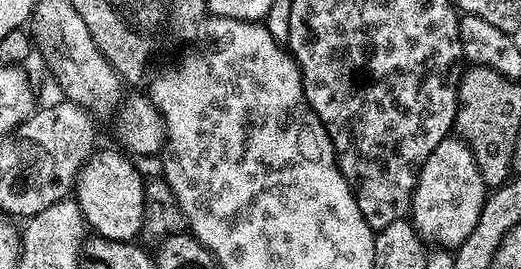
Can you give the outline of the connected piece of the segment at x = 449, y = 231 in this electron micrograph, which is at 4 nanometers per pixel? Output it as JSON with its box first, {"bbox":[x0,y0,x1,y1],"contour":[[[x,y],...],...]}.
{"bbox":[410,136,486,248],"contour":[[[449,136],[430,152],[430,156],[418,167],[416,175],[416,186],[412,189],[412,209],[410,211],[410,221],[415,226],[420,237],[437,244],[442,248],[455,248],[474,232],[474,224],[478,224],[478,216],[482,216],[482,208],[486,197],[486,187],[484,177],[480,175],[478,164],[470,152],[470,148],[464,143],[464,139],[459,136]]]}

